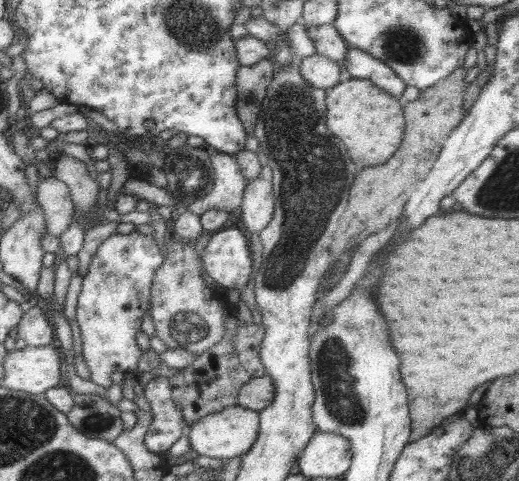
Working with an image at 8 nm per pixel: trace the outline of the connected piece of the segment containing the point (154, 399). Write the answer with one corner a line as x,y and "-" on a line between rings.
156,376
144,385
142,395
149,403
148,411
151,412
151,422
143,437
143,444
150,453
165,452
180,436
186,434
188,426
182,421
182,414
171,398
171,387
168,377

